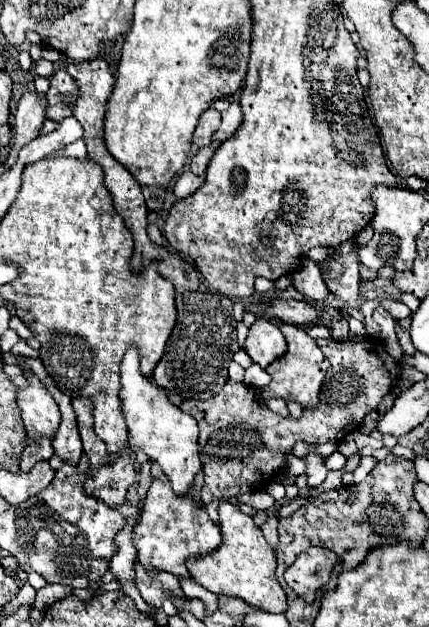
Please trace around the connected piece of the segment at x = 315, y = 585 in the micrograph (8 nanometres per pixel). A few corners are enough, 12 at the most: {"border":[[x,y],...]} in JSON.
{"border":[[311,547],[285,571],[285,581],[313,603],[339,557]]}

